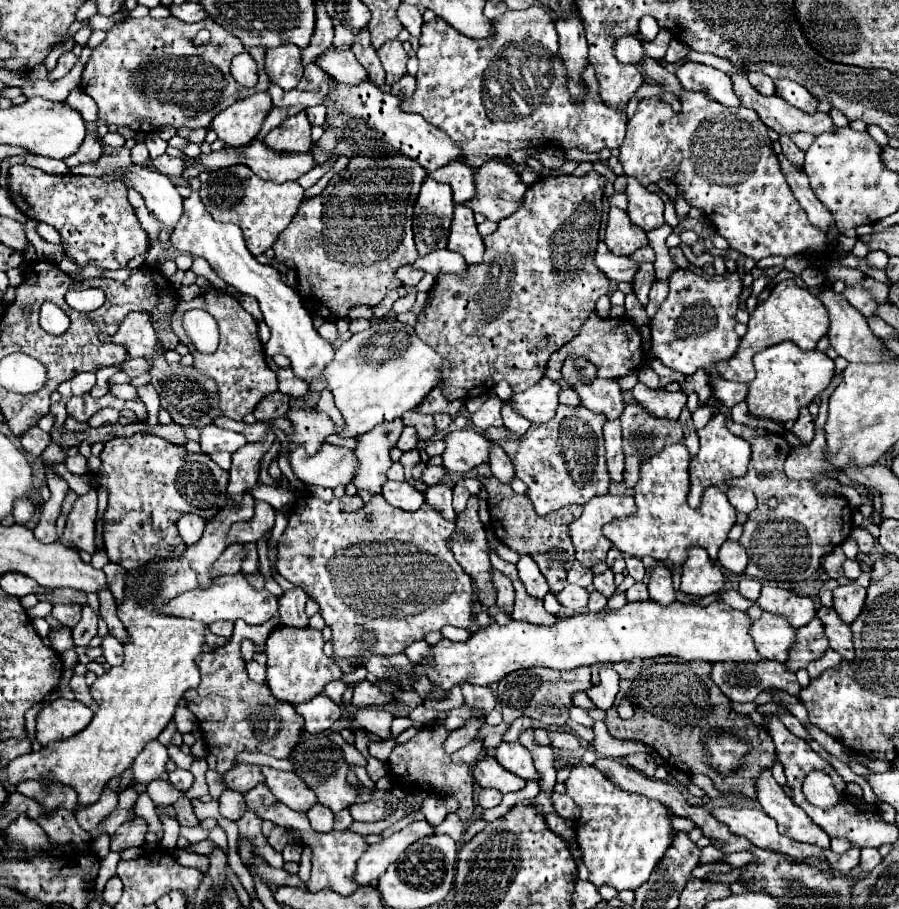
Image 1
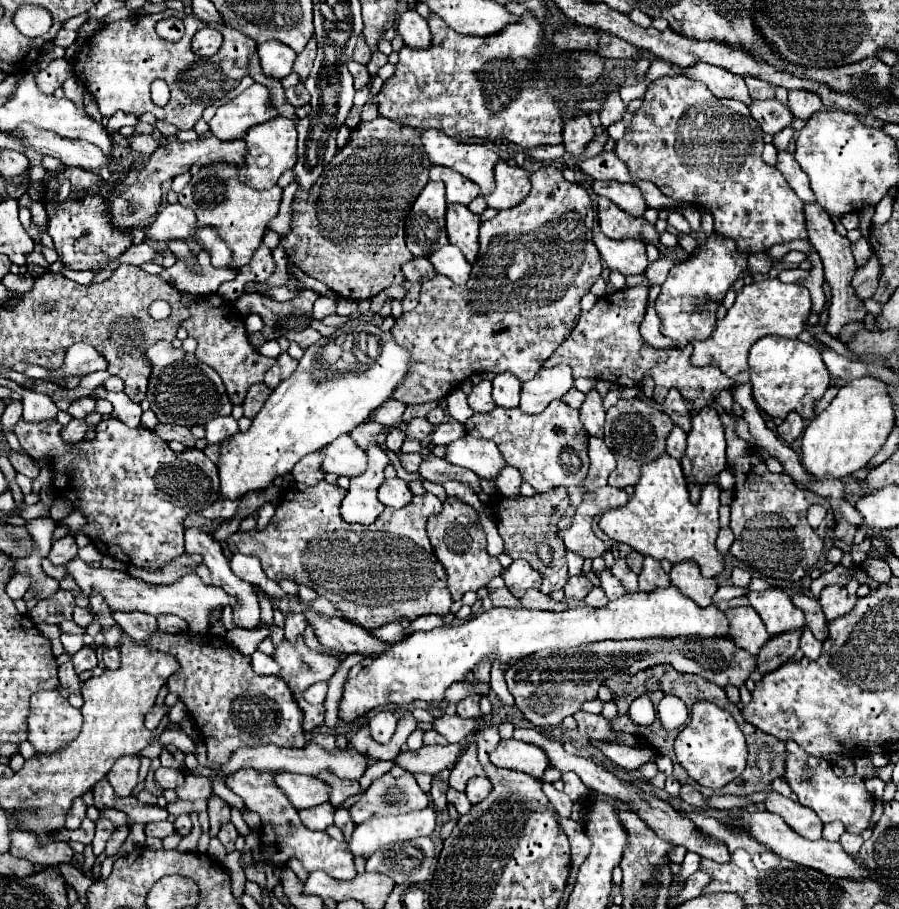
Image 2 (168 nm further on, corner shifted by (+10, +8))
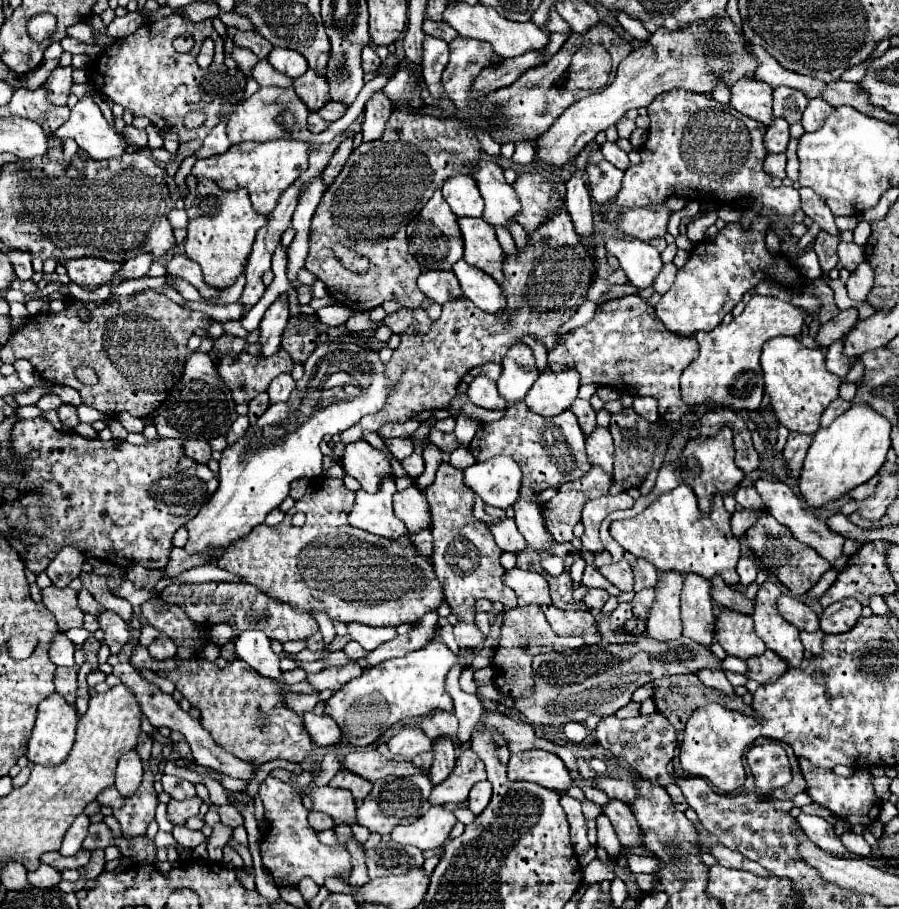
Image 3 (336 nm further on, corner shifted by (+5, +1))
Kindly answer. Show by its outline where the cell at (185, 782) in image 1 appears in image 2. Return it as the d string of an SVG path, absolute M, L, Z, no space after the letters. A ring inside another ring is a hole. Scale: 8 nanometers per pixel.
M160 767L160 769L156 769L154 779L156 779L156 783L162 789L176 789L176 787L180 787L184 783L184 773L182 771L176 771L176 769Z

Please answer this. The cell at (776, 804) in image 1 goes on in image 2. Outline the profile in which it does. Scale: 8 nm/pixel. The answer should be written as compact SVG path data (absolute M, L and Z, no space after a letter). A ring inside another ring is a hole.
M770 791L766 809L780 815L782 819L786 819L786 823L790 823L790 827L794 827L794 831L798 831L798 835L802 835L806 839L822 837L822 821L812 809L808 809L800 803L794 803L792 799L786 799L774 791Z

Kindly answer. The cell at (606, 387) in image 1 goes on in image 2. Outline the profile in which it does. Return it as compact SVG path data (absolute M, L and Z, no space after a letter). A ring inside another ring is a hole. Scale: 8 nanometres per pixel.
M592 389L586 395L586 401L580 409L580 421L590 437L602 437L604 435L604 407L602 407L602 397L598 395L596 389Z

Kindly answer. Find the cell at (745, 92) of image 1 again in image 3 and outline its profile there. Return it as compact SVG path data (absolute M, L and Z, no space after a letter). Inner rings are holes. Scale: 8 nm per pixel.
M773 118L765 132L765 148L769 152L785 152L789 142L789 124L783 118Z

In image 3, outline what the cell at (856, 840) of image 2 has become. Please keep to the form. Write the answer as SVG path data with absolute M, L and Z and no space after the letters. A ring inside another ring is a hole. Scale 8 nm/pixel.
M847 832L841 836L841 842L843 846L847 846L847 850L855 856L861 856L861 858L867 858L871 856L871 846L863 840L863 836L855 834L855 832Z

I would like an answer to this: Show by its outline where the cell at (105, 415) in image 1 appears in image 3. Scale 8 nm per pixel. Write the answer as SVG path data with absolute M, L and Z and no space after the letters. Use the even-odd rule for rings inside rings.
M63 404L63 406L57 410L57 414L59 414L59 420L61 420L65 426L69 426L69 428L75 428L75 426L79 424L77 408L71 406L71 404Z

